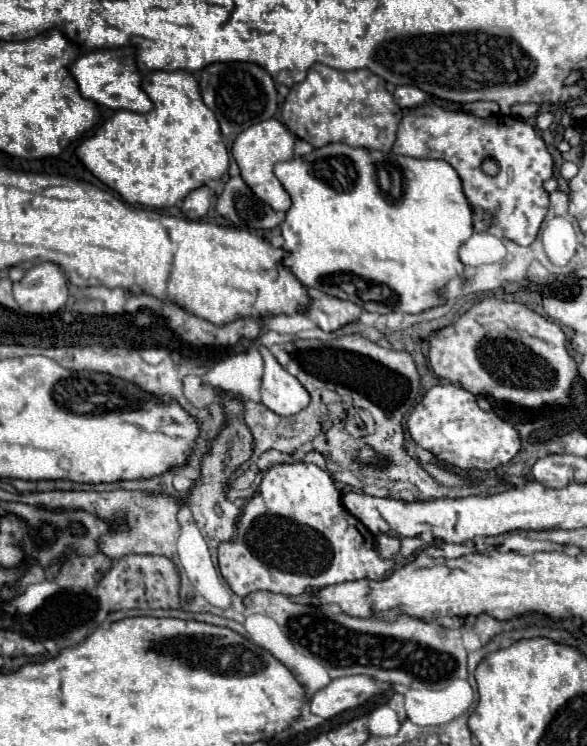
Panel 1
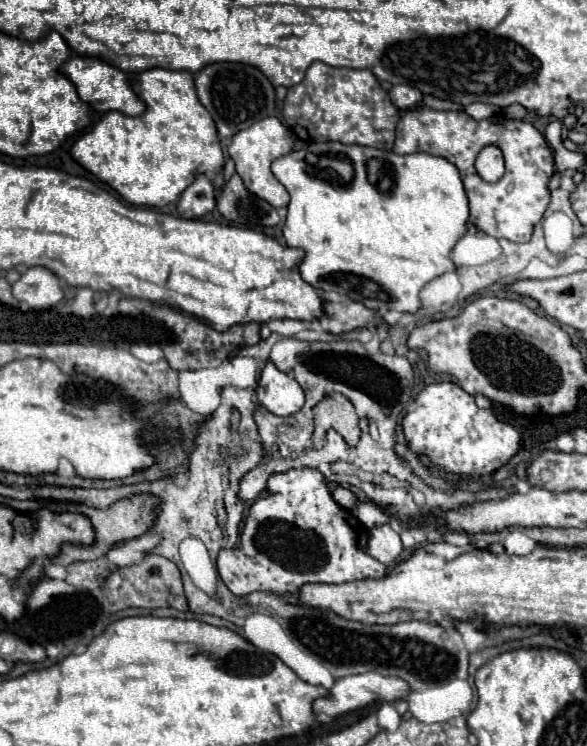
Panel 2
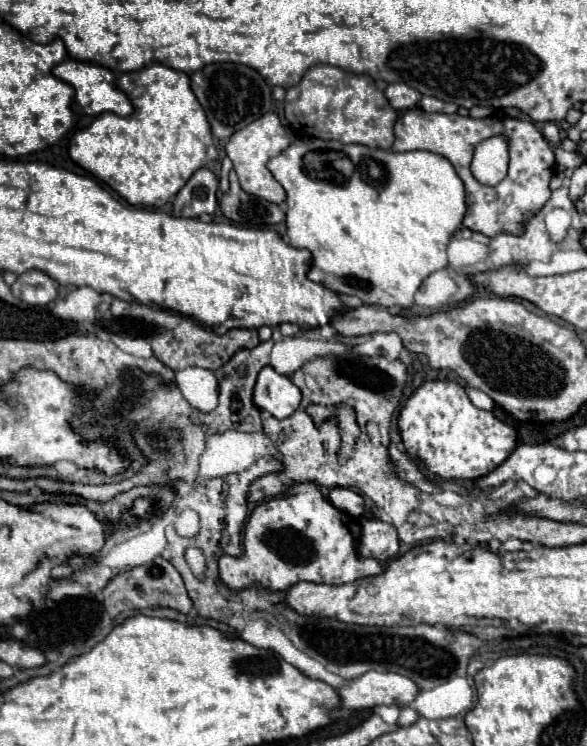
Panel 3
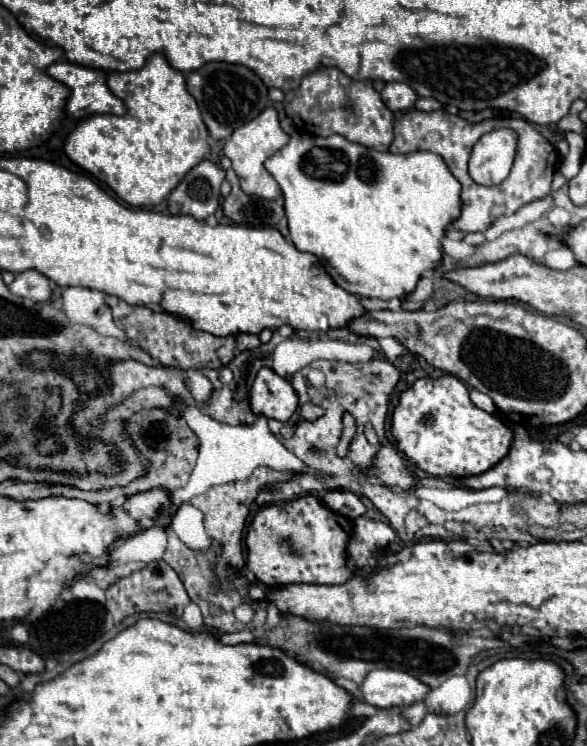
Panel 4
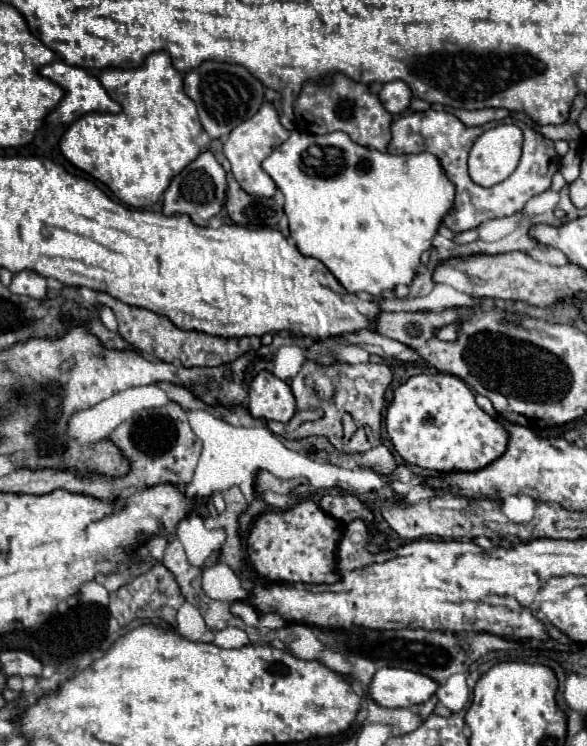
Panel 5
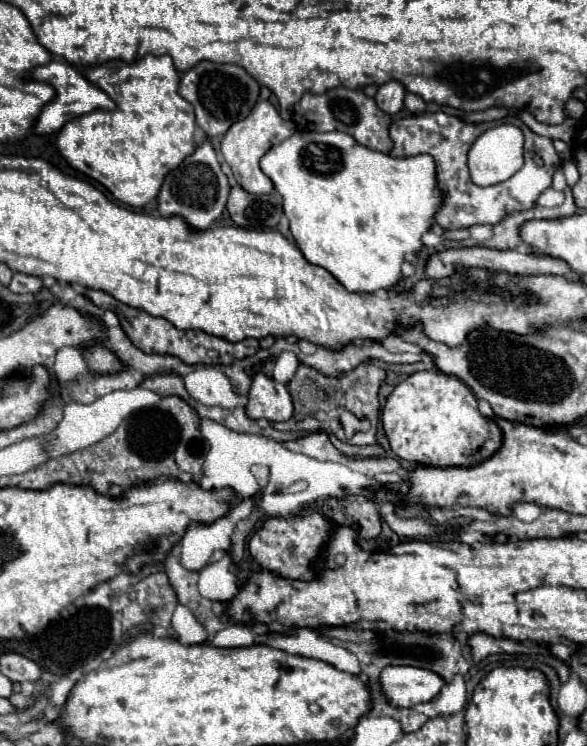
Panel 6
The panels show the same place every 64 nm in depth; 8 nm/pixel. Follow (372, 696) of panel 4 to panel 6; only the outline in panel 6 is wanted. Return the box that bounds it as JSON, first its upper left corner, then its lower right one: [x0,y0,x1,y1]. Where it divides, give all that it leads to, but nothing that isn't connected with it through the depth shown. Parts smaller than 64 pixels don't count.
[380,666,446,708]

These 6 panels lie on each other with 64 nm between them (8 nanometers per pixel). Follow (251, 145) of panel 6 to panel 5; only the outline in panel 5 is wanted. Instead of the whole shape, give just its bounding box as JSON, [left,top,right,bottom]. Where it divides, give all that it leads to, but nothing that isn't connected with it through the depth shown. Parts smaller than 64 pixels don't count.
[224,102,290,196]

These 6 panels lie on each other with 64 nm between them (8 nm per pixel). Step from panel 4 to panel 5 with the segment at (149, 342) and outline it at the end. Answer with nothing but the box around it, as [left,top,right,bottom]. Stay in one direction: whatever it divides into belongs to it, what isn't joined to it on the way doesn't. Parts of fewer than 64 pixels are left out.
[96,292,260,368]

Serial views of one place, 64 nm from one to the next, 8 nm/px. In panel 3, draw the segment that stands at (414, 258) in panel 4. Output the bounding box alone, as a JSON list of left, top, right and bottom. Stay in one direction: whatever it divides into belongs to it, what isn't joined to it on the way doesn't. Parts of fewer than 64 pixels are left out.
[268,138,466,308]

